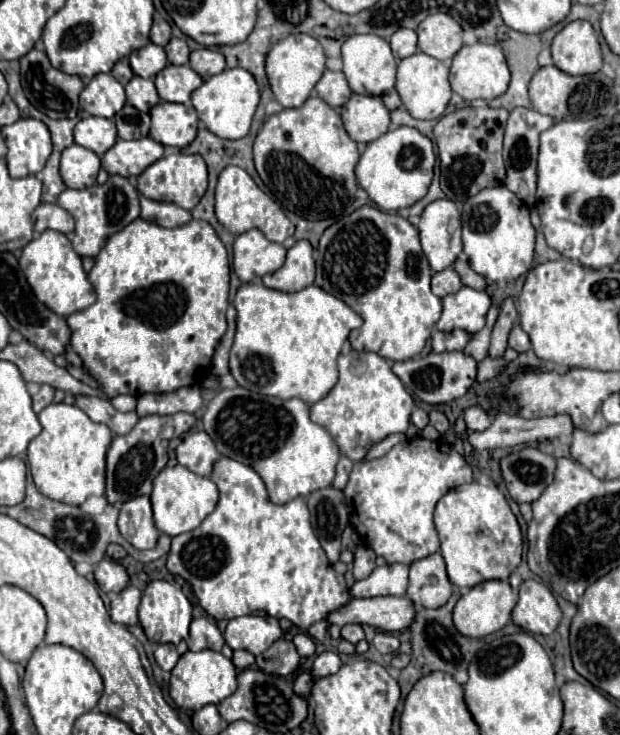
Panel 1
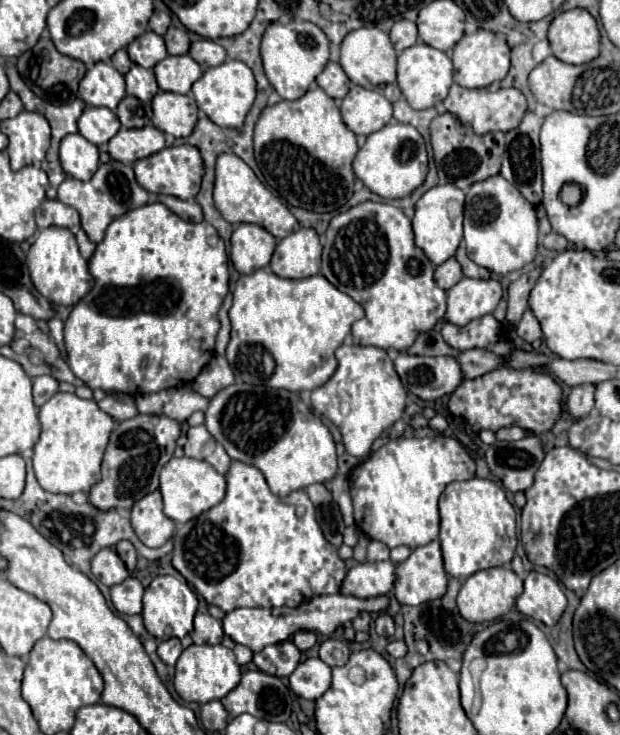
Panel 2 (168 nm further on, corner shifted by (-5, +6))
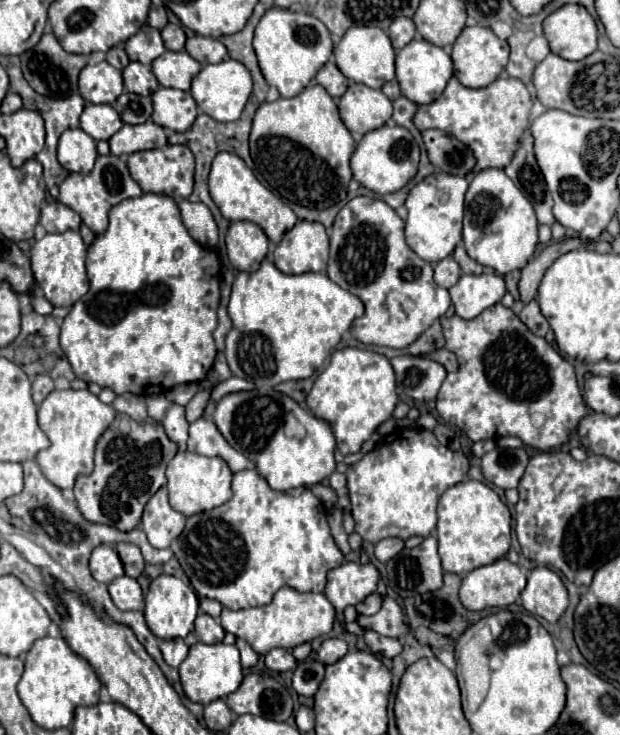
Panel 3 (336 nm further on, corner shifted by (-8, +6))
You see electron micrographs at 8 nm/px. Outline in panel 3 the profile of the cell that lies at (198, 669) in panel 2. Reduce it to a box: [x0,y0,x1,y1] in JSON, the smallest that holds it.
[179,642,243,706]

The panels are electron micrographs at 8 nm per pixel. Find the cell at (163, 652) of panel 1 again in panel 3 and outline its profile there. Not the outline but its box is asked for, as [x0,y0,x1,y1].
[159,638,187,668]

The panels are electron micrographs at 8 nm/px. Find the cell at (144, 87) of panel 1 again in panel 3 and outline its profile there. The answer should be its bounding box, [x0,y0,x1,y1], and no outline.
[123,62,159,96]

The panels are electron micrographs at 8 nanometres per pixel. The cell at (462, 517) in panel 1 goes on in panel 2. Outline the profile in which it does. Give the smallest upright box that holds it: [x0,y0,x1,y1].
[440,478,516,578]

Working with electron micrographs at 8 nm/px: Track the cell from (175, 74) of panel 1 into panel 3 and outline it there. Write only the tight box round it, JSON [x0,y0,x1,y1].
[153,50,201,90]

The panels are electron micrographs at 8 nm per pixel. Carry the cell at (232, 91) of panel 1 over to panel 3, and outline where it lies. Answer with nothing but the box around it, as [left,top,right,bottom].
[191,60,253,122]

